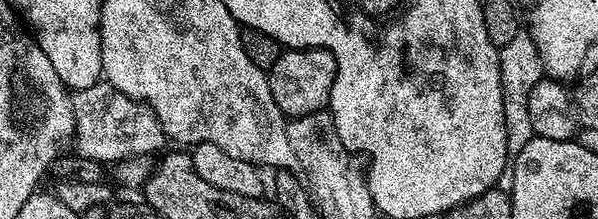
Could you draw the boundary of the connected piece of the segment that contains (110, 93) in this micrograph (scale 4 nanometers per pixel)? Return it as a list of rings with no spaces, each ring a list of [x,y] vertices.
[[[100,81],[89,85],[89,89],[81,89],[71,95],[71,104],[73,105],[73,113],[75,114],[75,133],[73,136],[73,147],[79,155],[95,159],[102,165],[114,165],[121,159],[128,159],[134,155],[150,155],[154,156],[155,151],[162,152],[164,150],[163,143],[168,142],[167,134],[161,129],[161,121],[157,121],[157,117],[153,113],[153,109],[149,109],[141,101],[137,101],[133,97],[129,97],[125,93],[121,93],[113,84]]]

